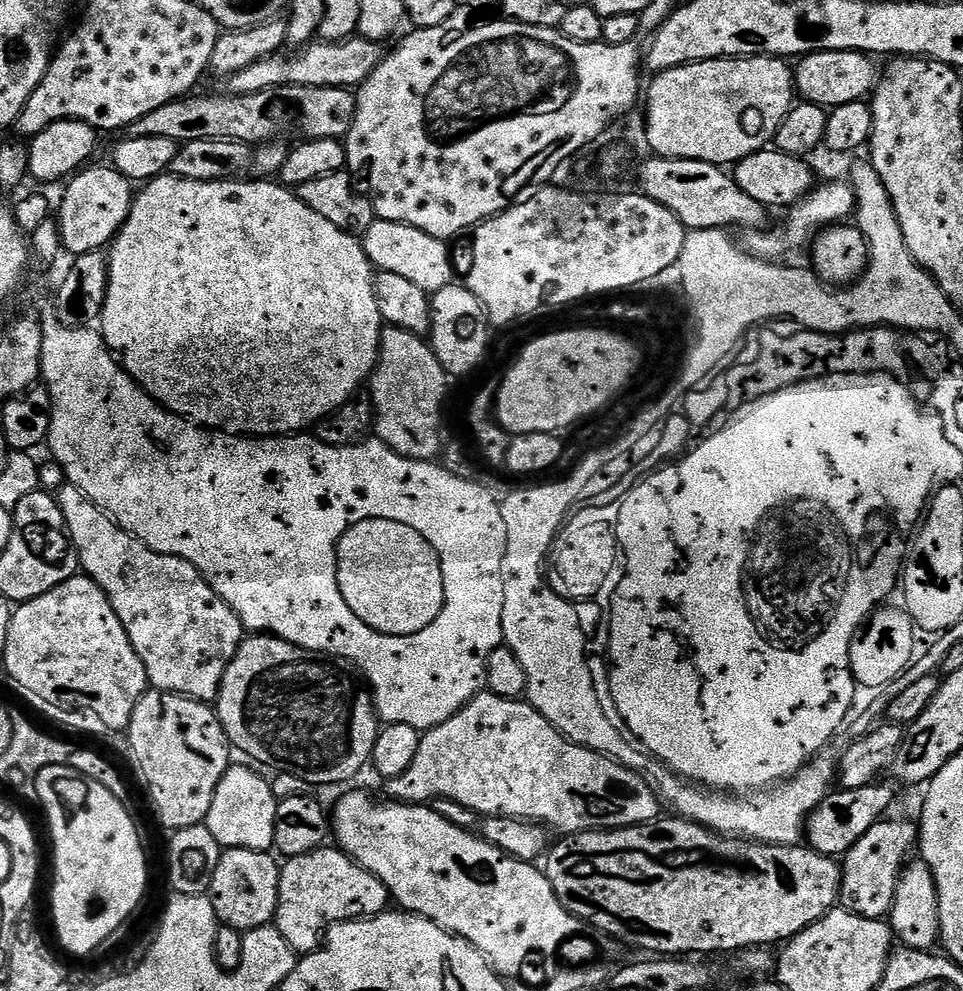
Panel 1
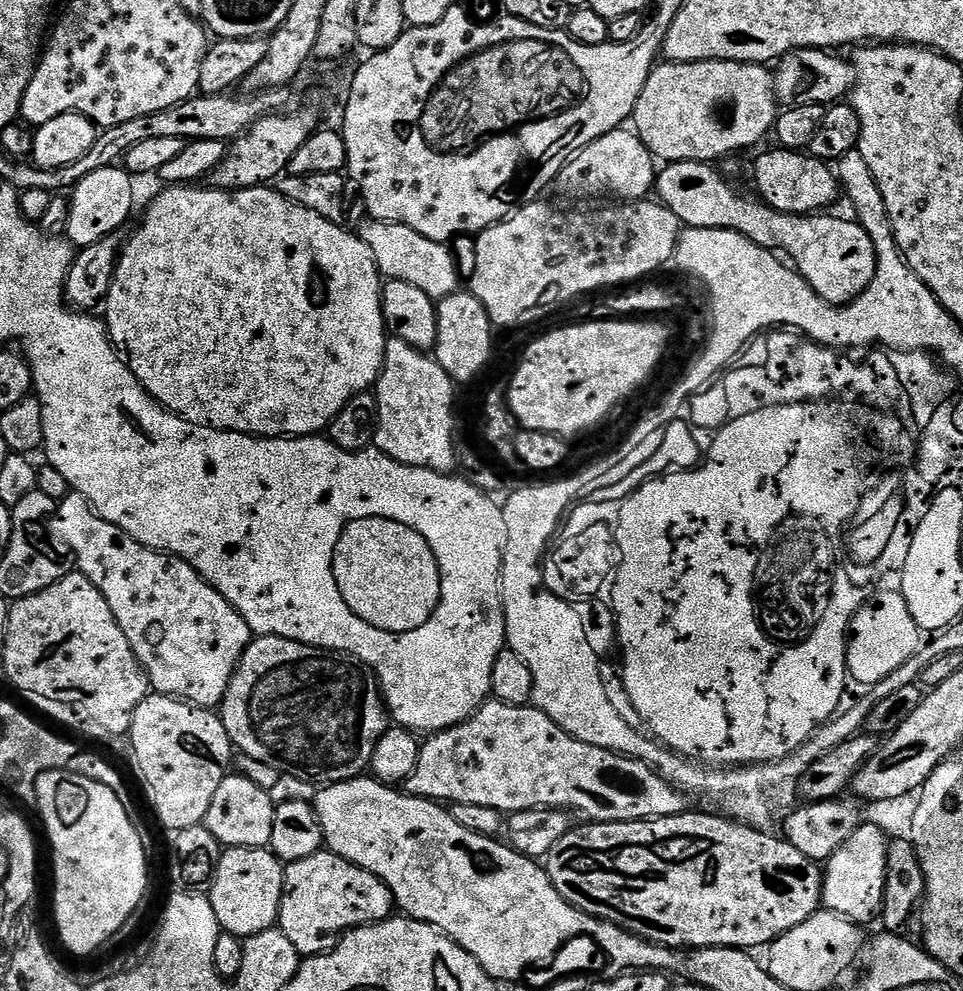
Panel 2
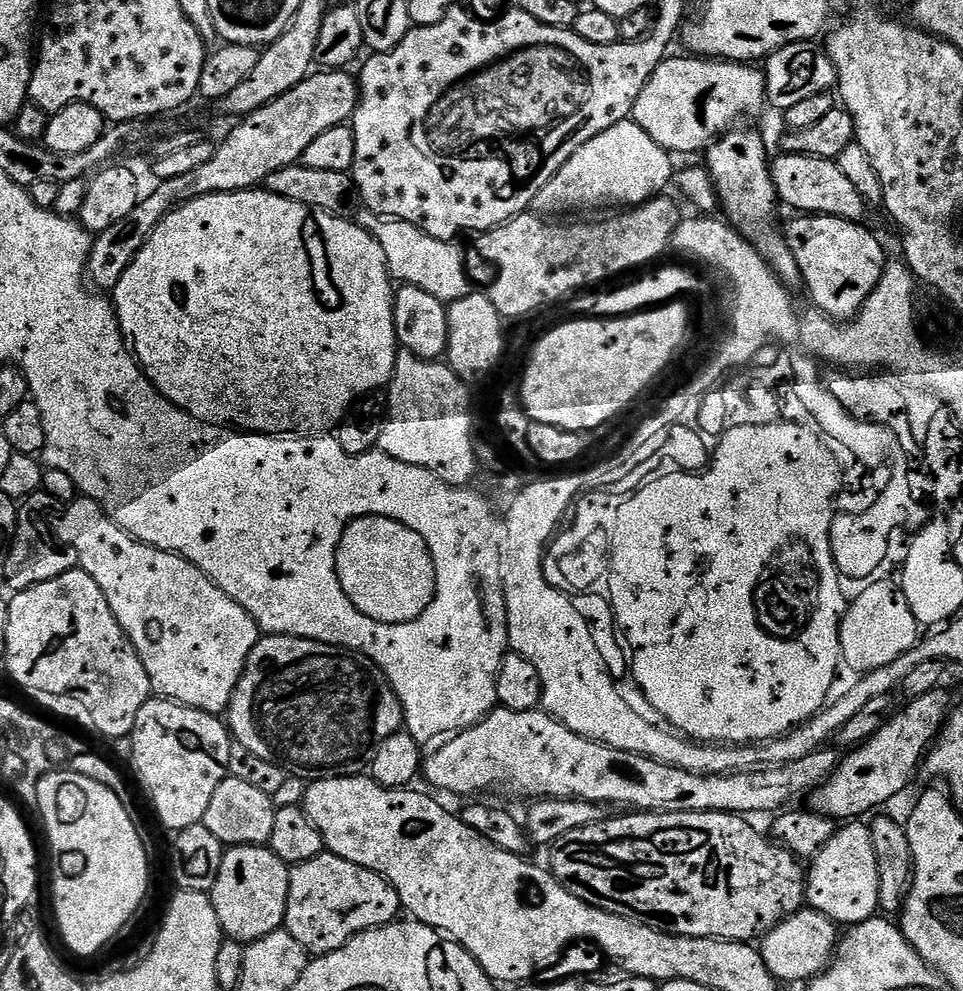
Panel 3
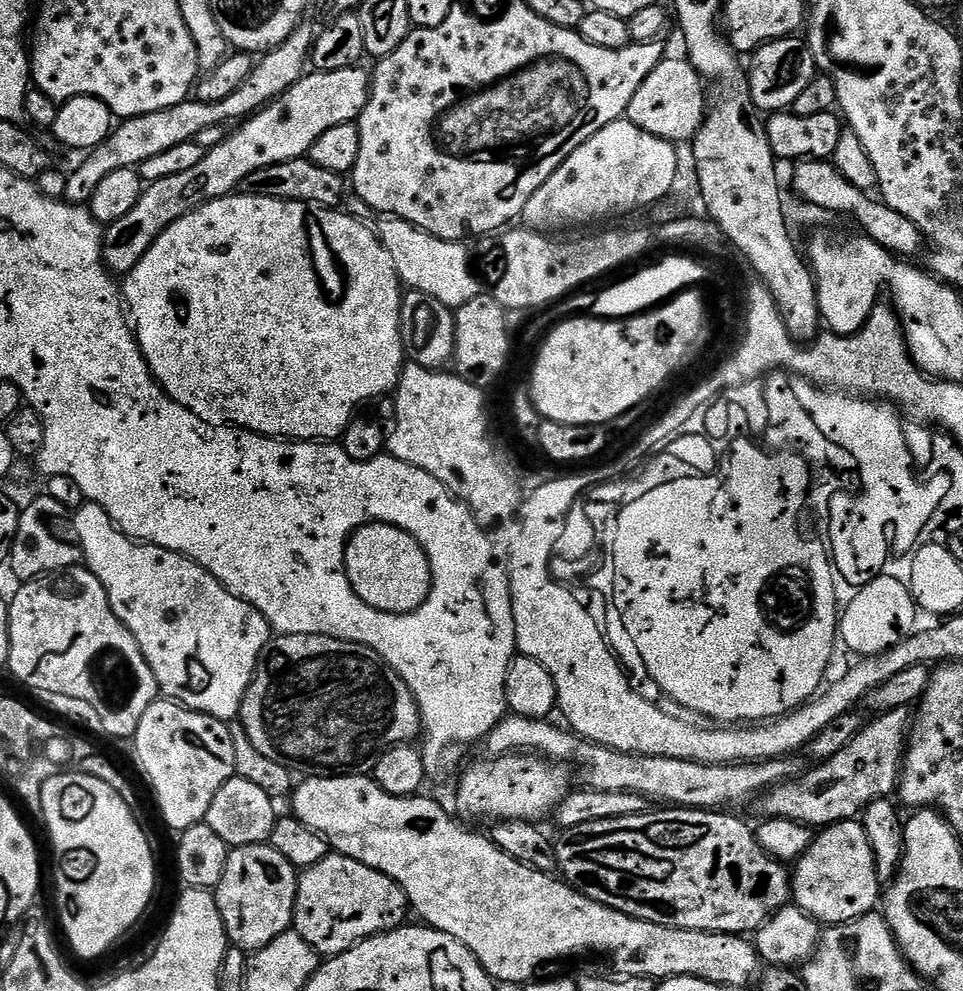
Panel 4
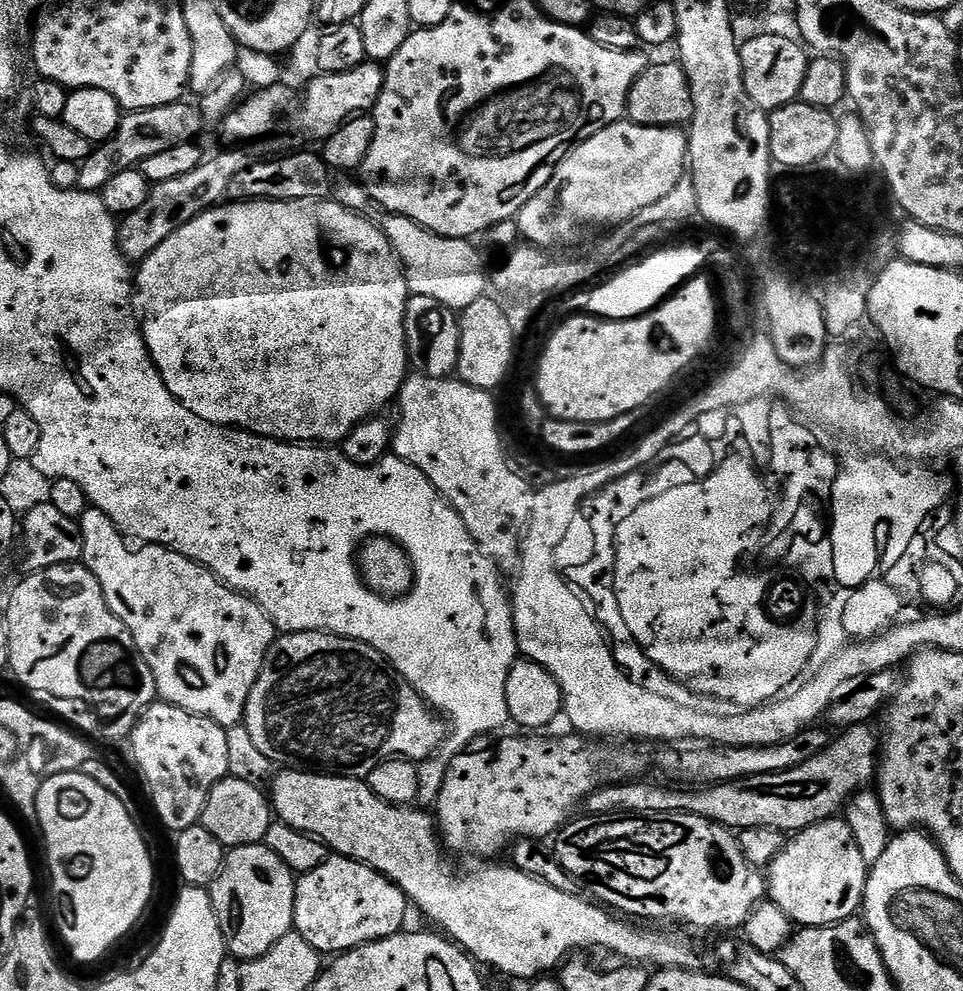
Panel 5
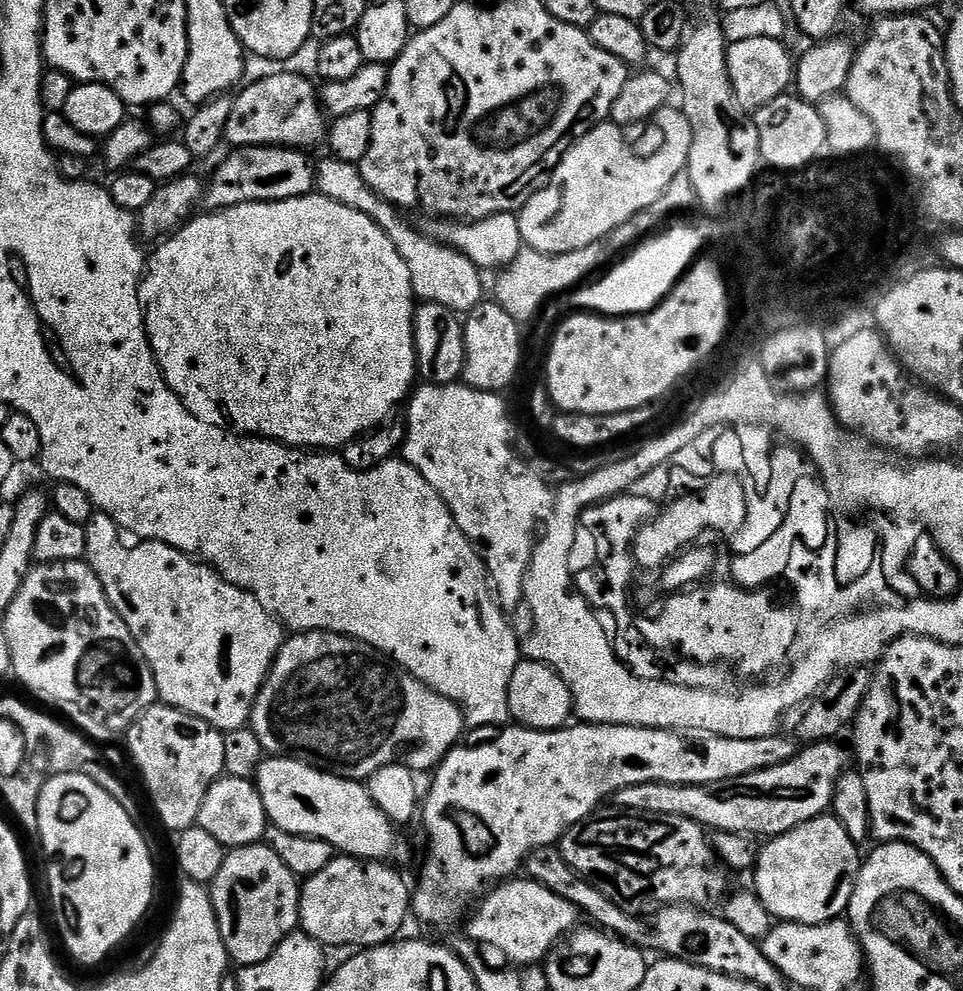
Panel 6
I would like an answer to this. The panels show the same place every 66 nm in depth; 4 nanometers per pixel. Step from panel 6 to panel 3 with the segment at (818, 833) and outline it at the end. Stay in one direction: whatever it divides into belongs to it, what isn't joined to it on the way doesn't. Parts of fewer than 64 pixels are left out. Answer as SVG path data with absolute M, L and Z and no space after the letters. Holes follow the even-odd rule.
M848 822L839 827L830 842L812 857L806 879L807 907L826 914L837 925L855 926L877 915L880 912L880 874L871 827L864 822Z

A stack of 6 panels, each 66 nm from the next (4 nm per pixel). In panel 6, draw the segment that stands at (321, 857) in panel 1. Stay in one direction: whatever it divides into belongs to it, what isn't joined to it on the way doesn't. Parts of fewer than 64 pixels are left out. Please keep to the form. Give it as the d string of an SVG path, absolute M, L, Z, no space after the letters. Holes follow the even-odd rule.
M337 855L328 863L326 870L318 870L318 874L303 881L300 890L299 927L322 946L333 944L336 948L352 948L348 950L377 948L380 944L395 941L403 933L400 931L403 930L404 923L410 920L412 892L410 884L408 888L407 882L391 868L392 866L388 862L358 860L354 856Z

